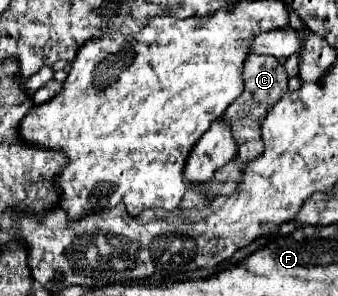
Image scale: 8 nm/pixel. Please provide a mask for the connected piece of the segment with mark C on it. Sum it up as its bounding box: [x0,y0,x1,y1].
[222,56,288,160]

